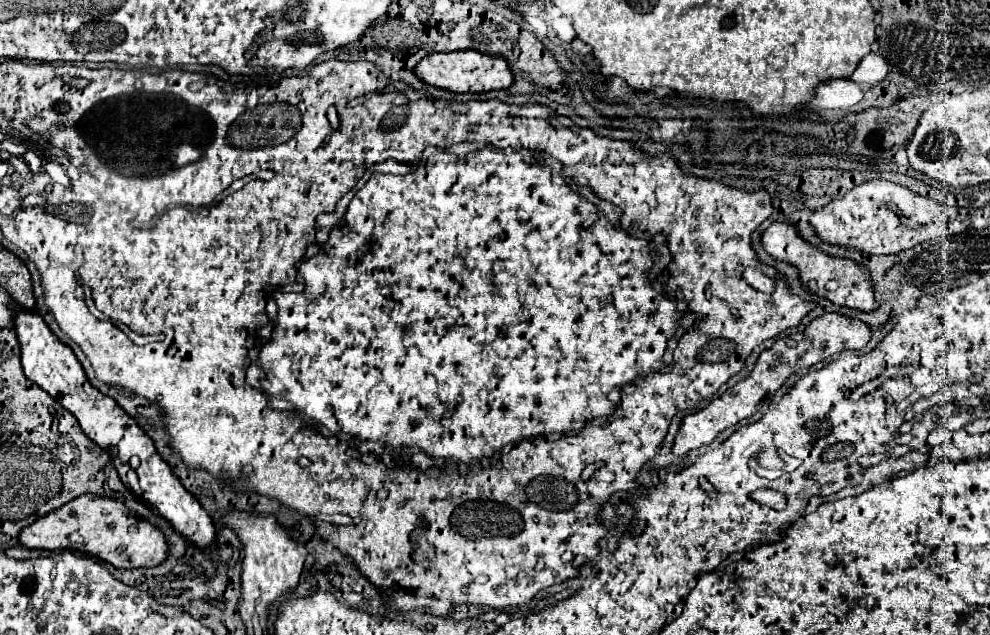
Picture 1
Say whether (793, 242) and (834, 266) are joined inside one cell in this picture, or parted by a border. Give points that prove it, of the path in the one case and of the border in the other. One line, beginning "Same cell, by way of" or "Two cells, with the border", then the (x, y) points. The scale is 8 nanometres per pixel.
Same cell, by way of (817, 256)

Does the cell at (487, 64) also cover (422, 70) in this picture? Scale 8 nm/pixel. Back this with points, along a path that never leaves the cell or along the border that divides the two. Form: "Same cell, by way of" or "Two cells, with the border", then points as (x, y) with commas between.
Same cell, by way of (472, 77), (434, 69)

